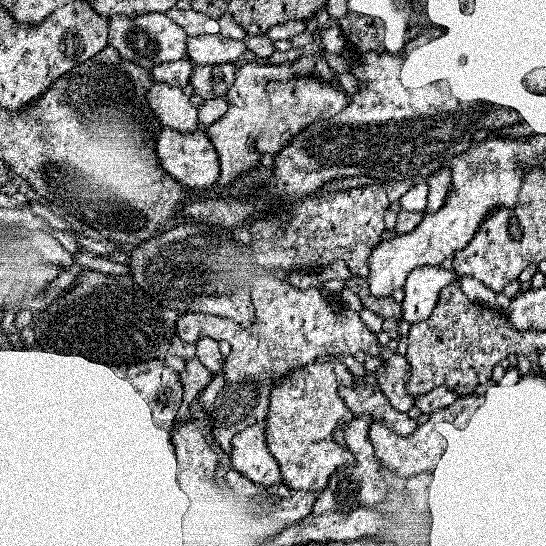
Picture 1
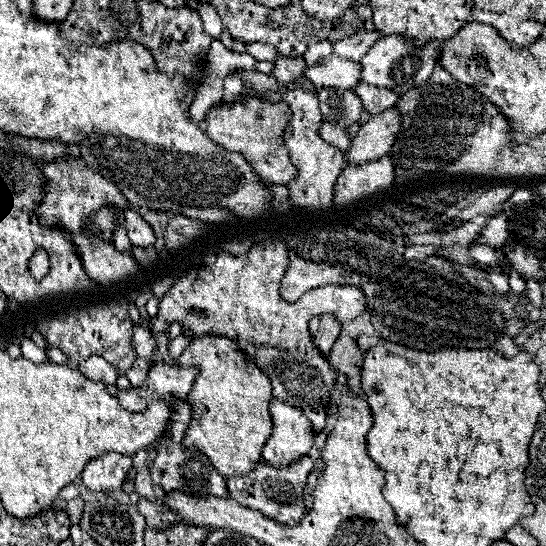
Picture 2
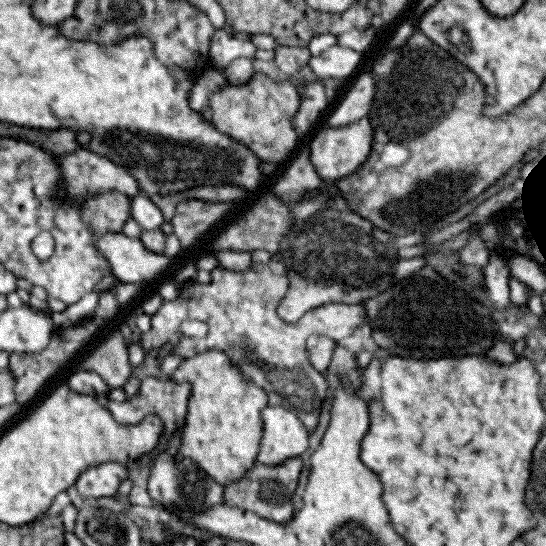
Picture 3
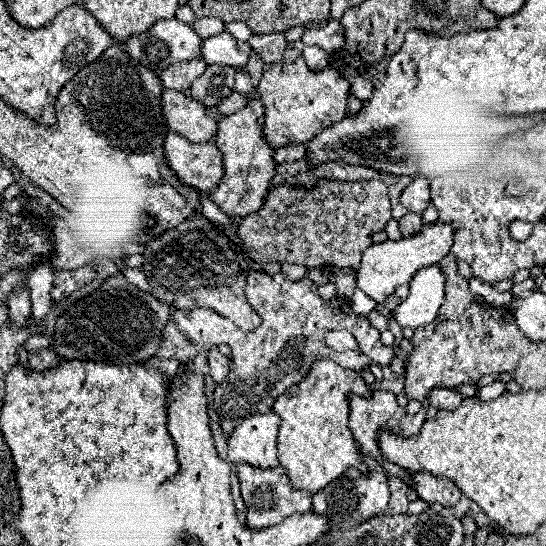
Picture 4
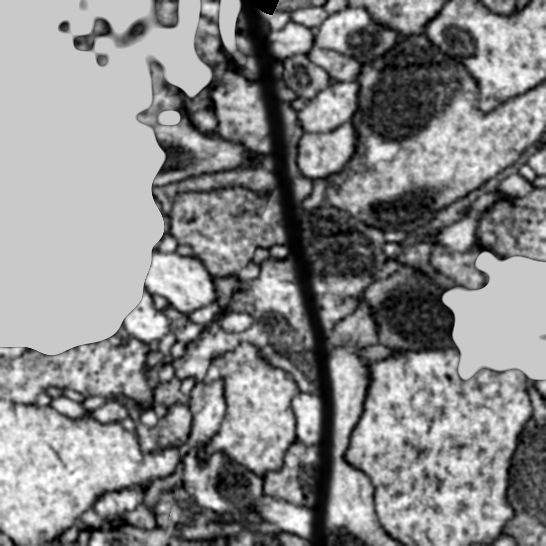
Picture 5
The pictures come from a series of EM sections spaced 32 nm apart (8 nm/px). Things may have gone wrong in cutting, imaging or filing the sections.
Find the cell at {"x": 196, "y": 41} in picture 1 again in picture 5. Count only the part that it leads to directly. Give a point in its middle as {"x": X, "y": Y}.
{"x": 295, "y": 39}

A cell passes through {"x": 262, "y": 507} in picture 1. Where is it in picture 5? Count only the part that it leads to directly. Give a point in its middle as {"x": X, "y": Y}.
{"x": 304, "y": 481}

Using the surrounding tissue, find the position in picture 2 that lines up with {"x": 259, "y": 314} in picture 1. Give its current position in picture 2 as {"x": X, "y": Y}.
{"x": 278, "y": 285}

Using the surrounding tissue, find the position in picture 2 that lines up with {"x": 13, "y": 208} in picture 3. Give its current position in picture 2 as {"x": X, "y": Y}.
{"x": 8, "y": 223}

